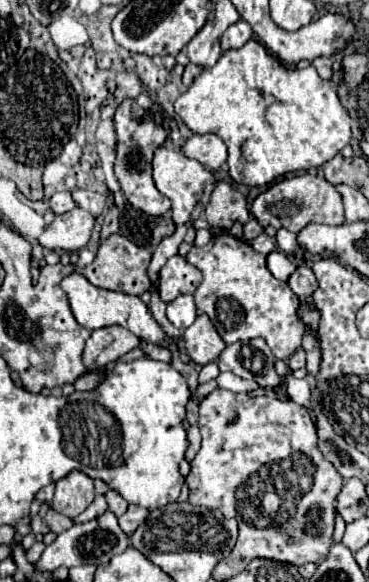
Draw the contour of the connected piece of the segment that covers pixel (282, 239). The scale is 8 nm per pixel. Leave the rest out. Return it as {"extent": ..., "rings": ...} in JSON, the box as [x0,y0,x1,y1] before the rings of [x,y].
{"extent":[277,229,301,253],"rings":[[[279,229],[277,231],[277,247],[281,251],[285,251],[285,253],[295,253],[295,251],[301,249],[299,243],[297,243],[297,235],[287,231],[287,229]]]}

